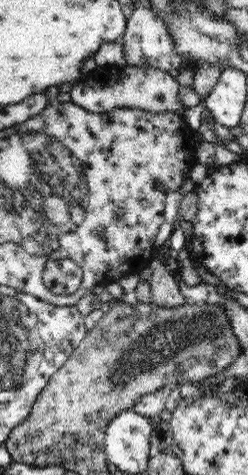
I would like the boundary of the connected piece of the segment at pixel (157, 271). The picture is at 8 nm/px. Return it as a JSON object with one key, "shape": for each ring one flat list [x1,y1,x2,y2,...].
{"shape":[[157,251,148,262,148,268,152,269,148,283,152,302,156,306,173,308,185,303,185,297,178,287,178,276,165,269,163,262,157,257]]}

